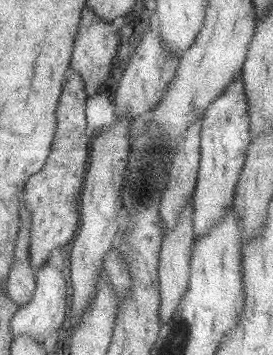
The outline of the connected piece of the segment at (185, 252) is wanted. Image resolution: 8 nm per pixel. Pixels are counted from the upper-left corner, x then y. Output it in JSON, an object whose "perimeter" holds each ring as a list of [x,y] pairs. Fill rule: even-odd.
{"perimeter":[[[189,199],[181,209],[176,227],[161,241],[160,260],[157,266],[160,296],[159,321],[161,325],[164,325],[172,317],[176,306],[180,304],[180,298],[188,290],[189,257],[191,256],[193,243],[193,225],[191,225],[190,217],[191,201],[192,199]]]}

